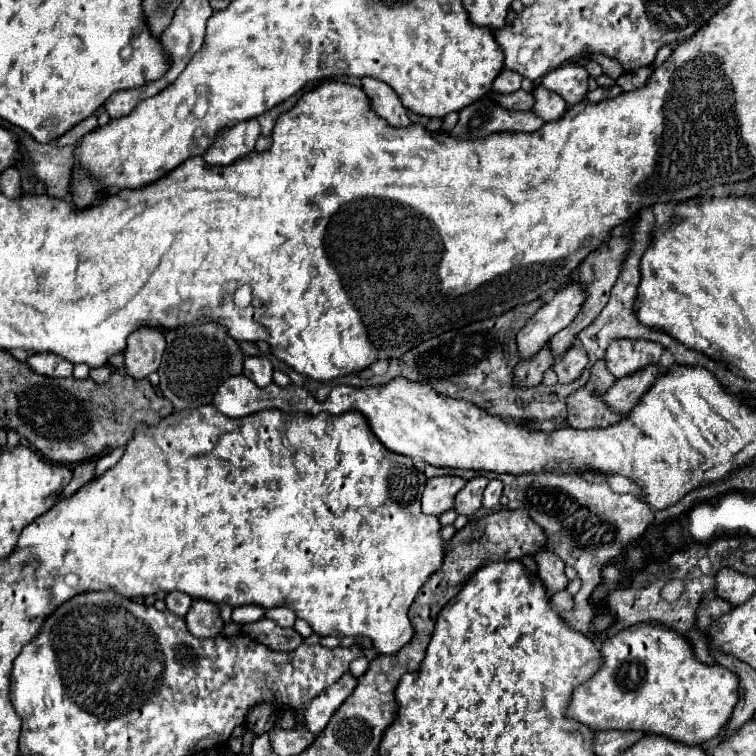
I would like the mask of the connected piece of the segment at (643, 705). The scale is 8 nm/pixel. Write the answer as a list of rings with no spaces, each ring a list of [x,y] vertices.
[[[642,622],[630,626],[608,638],[600,652],[604,656],[604,666],[590,680],[580,684],[576,692],[572,692],[572,702],[568,708],[570,718],[578,718],[582,724],[594,730],[644,730],[664,734],[688,746],[700,746],[718,736],[740,698],[740,678],[724,666],[700,662],[694,654],[692,642],[666,624]]]

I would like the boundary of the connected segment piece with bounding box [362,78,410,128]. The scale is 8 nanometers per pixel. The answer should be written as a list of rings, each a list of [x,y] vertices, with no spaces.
[[[362,78],[362,88],[366,90],[368,98],[372,100],[372,108],[378,116],[386,118],[392,126],[408,126],[408,110],[402,106],[398,94],[386,84],[376,78]]]

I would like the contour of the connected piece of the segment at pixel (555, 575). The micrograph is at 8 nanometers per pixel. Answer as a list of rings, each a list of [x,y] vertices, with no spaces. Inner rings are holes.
[[[540,550],[534,554],[534,560],[538,564],[538,576],[548,588],[548,594],[566,588],[568,578],[564,576],[564,562],[560,556],[552,550]]]

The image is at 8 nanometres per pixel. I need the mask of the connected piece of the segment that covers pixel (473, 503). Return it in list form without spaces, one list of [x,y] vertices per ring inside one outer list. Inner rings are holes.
[[[474,476],[472,480],[468,480],[468,484],[456,496],[454,510],[458,514],[466,514],[466,516],[474,514],[482,506],[482,494],[484,494],[486,484],[488,484],[488,478],[484,478],[484,476]]]

